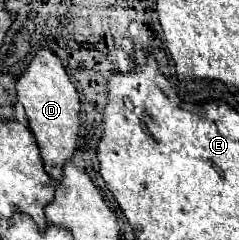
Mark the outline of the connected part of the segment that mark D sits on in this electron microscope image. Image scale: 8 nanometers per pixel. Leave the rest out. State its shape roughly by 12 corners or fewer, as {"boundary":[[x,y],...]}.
{"boundary":[[57,54],[19,76],[29,128],[59,180],[77,148],[79,96]]}

